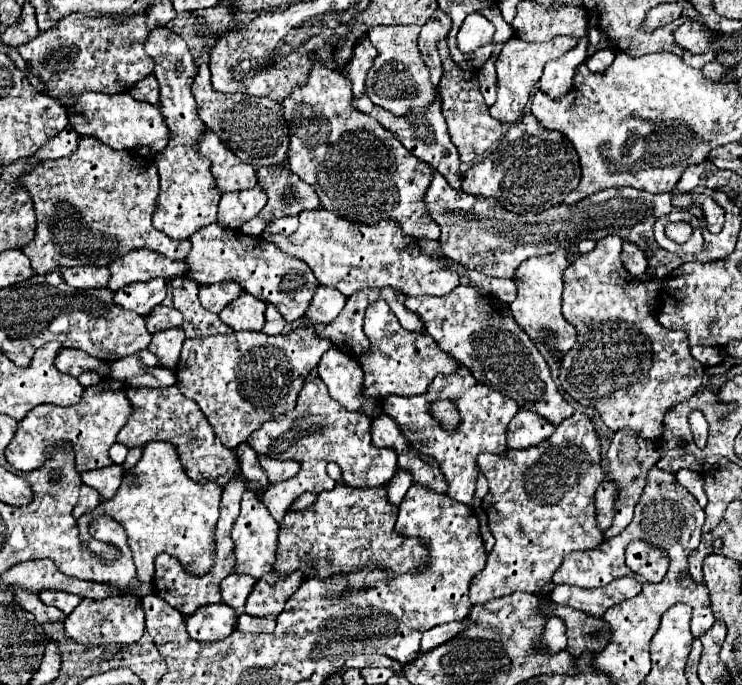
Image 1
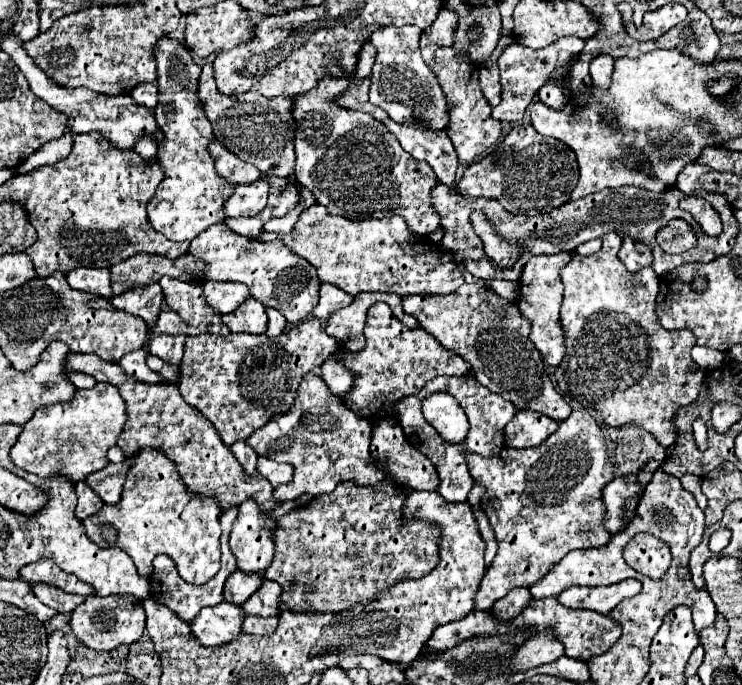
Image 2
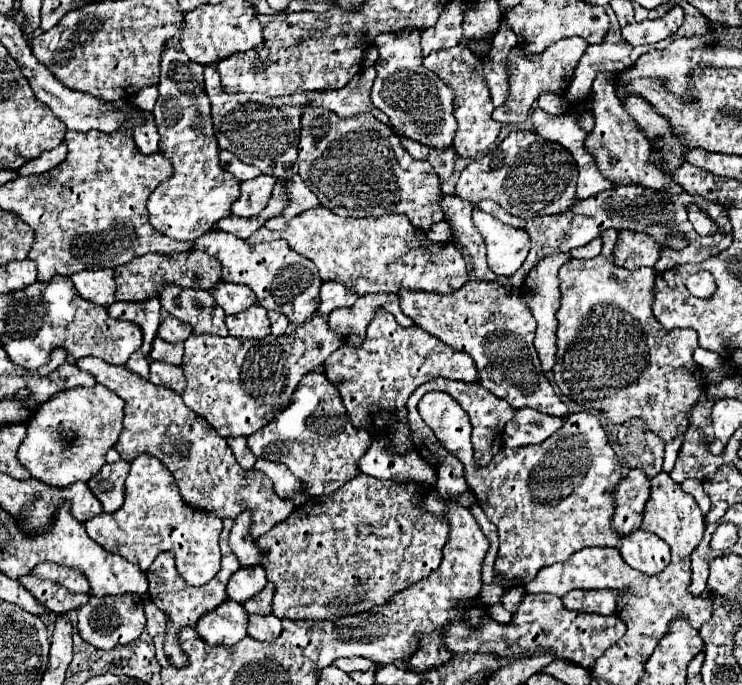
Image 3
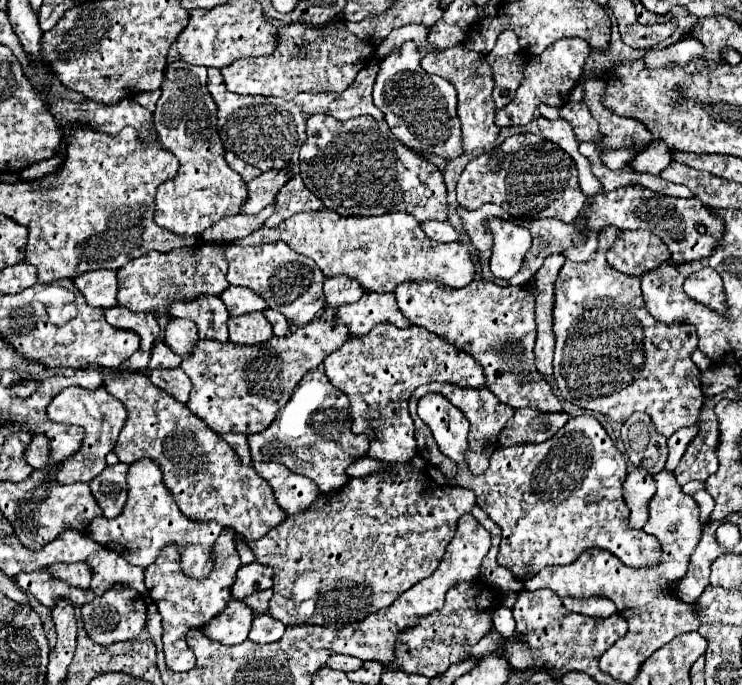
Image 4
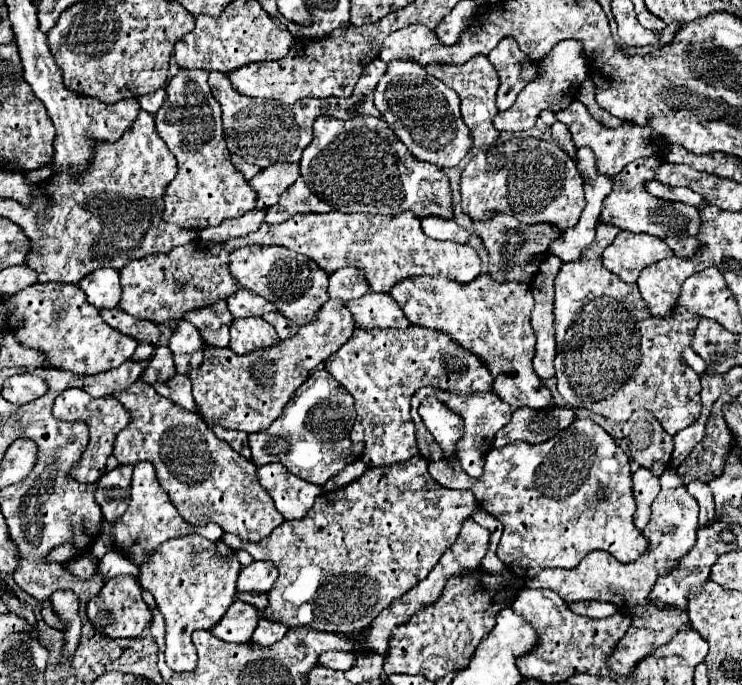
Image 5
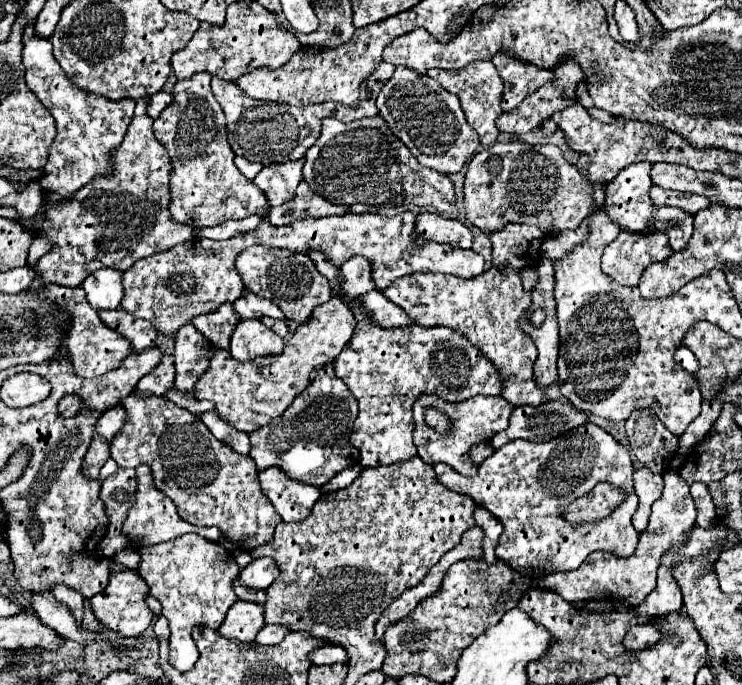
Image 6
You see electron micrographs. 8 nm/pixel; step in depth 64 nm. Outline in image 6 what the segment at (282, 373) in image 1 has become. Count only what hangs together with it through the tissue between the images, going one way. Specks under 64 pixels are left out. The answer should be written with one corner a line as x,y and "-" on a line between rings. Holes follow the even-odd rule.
332,296
326,304
314,310
314,318
300,324
294,336
284,344
280,356
260,356
248,364
232,360
228,350
214,350
208,370
194,384
198,400
214,402
216,414
246,434
266,426
272,418
280,416
290,402
308,386
314,368
332,362
352,338
356,318
340,296

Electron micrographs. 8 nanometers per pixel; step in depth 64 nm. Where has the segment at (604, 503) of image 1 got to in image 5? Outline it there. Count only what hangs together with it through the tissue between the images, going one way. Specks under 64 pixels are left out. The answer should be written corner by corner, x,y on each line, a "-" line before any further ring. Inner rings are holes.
638,468
632,474
632,494
636,500
636,514
634,524
638,530
642,530
650,520
650,504
660,492
660,482
656,476
648,472
648,468

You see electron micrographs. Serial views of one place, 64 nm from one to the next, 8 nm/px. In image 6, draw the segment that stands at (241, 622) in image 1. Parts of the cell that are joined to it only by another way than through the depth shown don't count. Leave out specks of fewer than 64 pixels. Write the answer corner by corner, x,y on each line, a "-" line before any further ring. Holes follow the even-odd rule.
266,624
258,636
256,636
256,644
264,644
264,646
270,646
270,644
280,644
282,638
286,636
288,628
282,626
282,624

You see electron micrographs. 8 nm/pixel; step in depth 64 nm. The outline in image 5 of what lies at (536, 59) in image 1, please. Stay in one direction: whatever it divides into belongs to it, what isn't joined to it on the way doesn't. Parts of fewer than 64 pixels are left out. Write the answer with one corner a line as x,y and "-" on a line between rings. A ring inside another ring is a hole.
560,40
560,44
556,44
544,60
538,60
534,64
538,66
536,80
532,80
524,86
524,90
520,92
520,96
516,98
516,104
512,104
512,108
508,108
506,112
498,112
498,116
494,118
494,126
498,130
510,130
510,132
528,130
536,124
536,118
542,110
558,112
558,110
566,108
576,98
576,90
578,90
580,82
584,82
588,76
584,50
578,40

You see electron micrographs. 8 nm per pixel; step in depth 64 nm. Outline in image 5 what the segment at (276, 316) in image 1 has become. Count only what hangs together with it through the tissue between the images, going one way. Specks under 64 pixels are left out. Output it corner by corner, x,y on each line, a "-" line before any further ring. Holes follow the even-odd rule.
268,312
262,316
266,322
270,322
280,338
288,338
290,336
290,328
288,328
288,320
280,314
280,312

